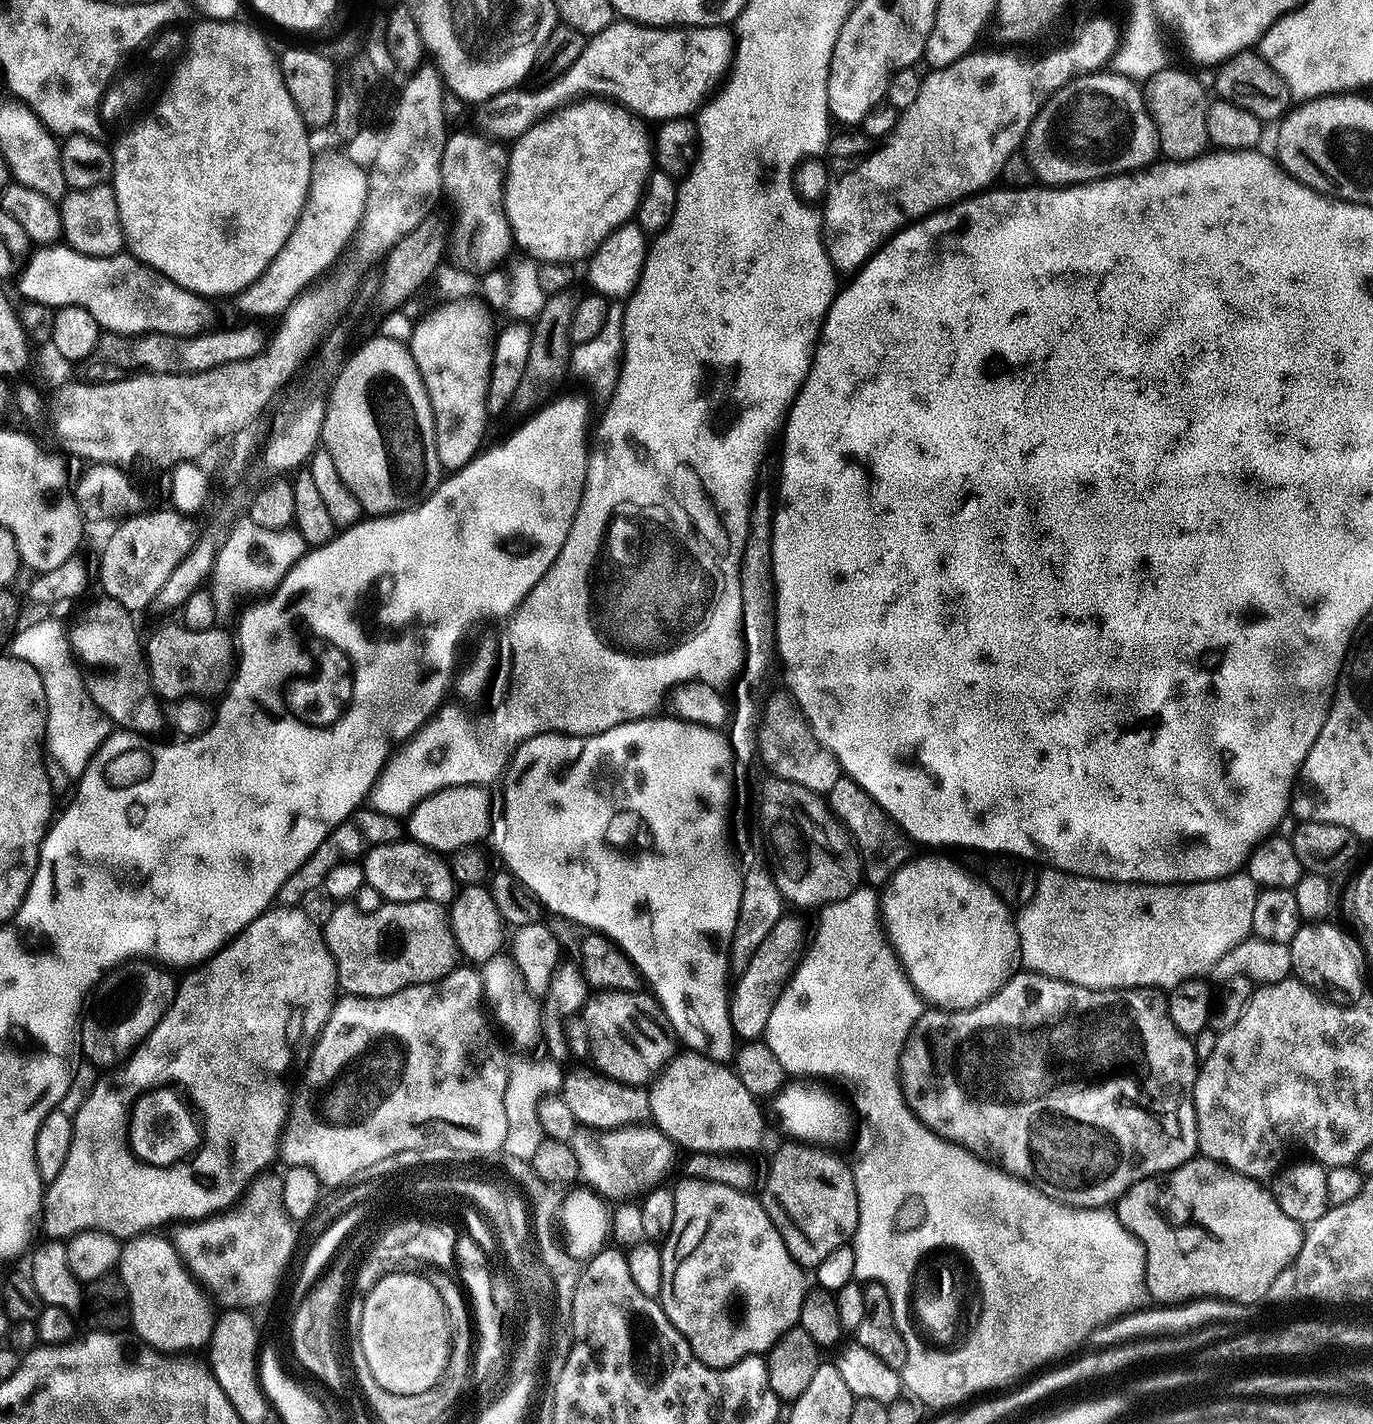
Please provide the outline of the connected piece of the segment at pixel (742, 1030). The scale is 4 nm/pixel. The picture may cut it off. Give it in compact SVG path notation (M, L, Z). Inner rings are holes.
M791 914L780 917L780 921L766 934L766 939L758 950L750 958L745 968L739 969L734 987L730 992L728 1009L730 1010L730 1022L732 1031L741 1041L761 1039L766 1030L766 1022L770 1022L770 1010L774 1010L774 1002L782 994L782 990L788 985L798 959L802 954L802 947L806 938L806 932L800 929L800 924ZM741 1036L741 1037L740 1037Z

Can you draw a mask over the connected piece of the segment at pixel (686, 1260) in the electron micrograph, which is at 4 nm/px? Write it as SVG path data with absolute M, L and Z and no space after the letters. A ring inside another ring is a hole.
M719 1179L681 1181L674 1188L674 1226L660 1248L662 1286L658 1299L662 1310L707 1368L728 1368L748 1356L767 1354L800 1323L804 1296L810 1290L804 1281L805 1269L786 1250L782 1234L751 1191L732 1188Z

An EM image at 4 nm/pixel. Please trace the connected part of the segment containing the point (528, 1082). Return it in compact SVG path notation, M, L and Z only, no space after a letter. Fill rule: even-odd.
M520 1056L508 1066L508 1097L506 1102L506 1142L503 1151L514 1159L531 1161L534 1150L545 1140L540 1121L540 1104L547 1097L559 1093L566 1079L561 1065L551 1058Z

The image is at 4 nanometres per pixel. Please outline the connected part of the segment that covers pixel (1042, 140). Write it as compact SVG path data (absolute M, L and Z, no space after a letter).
M1101 70L1077 76L1071 84L1040 105L1040 113L1030 126L1022 151L1034 166L1034 174L1041 185L1067 186L1088 184L1092 180L1103 180L1105 176L1120 176L1124 172L1143 170L1157 159L1158 141L1152 116L1144 104L1141 85L1114 71Z

